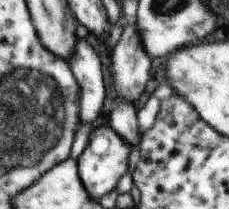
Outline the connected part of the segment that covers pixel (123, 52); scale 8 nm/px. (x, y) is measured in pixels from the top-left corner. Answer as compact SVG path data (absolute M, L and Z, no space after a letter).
M134 22L124 27L111 54L111 74L118 97L133 103L144 92L150 80L152 58L143 47L143 42Z

